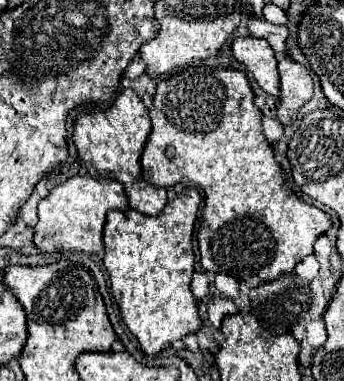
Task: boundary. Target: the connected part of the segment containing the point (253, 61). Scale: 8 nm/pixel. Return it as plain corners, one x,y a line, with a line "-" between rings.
235,38
231,44
233,56
239,64
245,66
247,72
253,74
257,84
271,96
279,96
279,74
277,74
277,58
275,50
263,38

